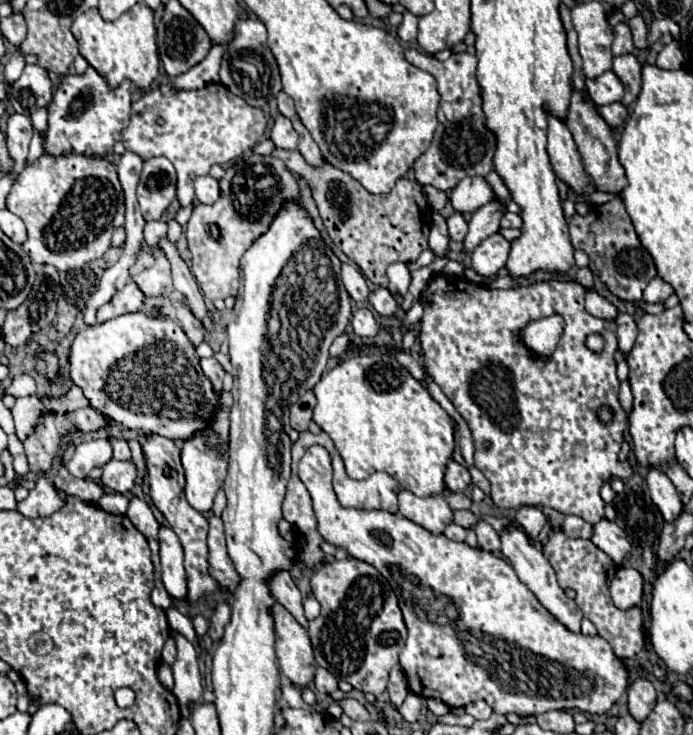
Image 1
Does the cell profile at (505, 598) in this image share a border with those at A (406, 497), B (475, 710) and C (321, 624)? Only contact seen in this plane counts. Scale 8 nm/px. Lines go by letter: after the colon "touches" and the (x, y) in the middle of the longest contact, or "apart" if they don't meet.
A: touches (418, 524)
B: touches (483, 700)
C: touches (395, 596)

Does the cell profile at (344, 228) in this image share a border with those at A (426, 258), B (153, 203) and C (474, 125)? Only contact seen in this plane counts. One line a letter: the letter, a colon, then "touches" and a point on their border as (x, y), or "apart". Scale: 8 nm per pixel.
A: touches (419, 255)
B: apart
C: touches (417, 181)

